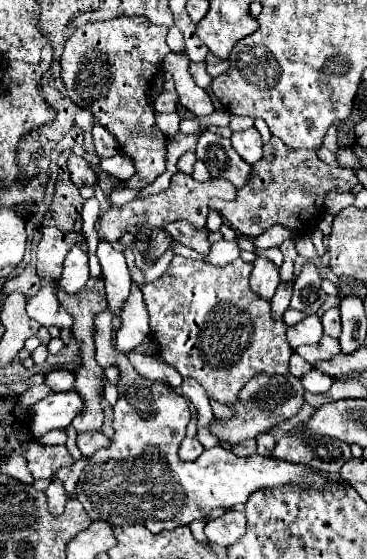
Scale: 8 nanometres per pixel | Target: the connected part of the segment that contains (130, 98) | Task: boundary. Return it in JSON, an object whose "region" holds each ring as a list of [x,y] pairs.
{"region":[[[115,17],[79,27],[65,43],[61,55],[61,79],[69,97],[83,109],[89,109],[97,121],[115,135],[125,155],[133,159],[135,175],[121,181],[119,187],[143,189],[165,171],[167,137],[157,129],[147,89],[159,73],[169,47],[165,43],[167,27],[153,25],[143,17]]]}

